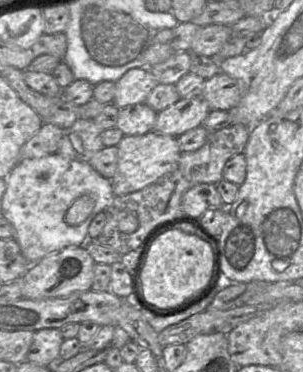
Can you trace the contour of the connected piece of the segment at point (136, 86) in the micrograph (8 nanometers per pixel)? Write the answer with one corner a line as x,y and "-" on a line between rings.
132,68
116,81
113,103
119,108
145,103
146,97
156,86
157,81
149,68

